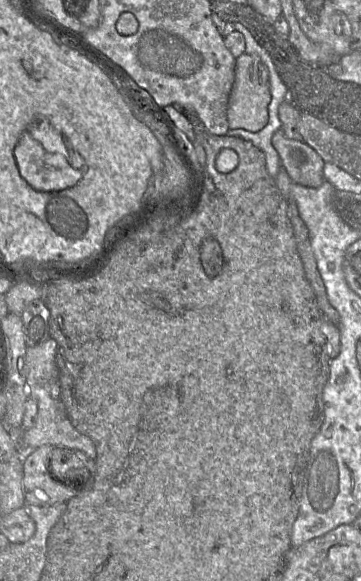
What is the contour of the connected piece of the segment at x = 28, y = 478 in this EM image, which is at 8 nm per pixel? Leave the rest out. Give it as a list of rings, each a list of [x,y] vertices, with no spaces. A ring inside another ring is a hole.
[[[43,445],[24,453],[22,486],[26,504],[49,506],[67,503],[81,493],[82,482],[71,487],[61,483],[51,471],[49,454],[56,446]]]

